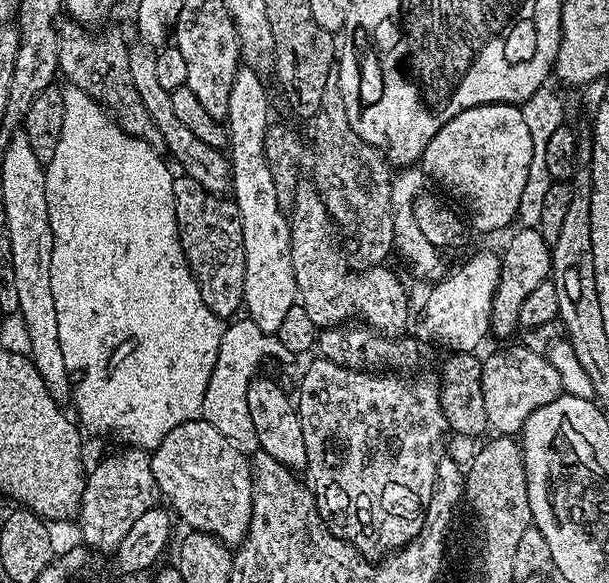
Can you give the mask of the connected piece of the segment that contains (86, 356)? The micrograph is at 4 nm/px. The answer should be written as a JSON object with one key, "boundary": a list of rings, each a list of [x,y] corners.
{"boundary":[[[66,87],[62,89],[62,98],[64,99],[64,127],[60,131],[60,143],[56,146],[56,155],[52,155],[49,165],[45,166],[46,175],[46,189],[47,189],[47,209],[48,209],[48,223],[51,225],[52,239],[52,253],[51,253],[51,285],[53,302],[56,307],[56,320],[60,333],[60,348],[64,353],[64,359],[67,361],[69,368],[75,374],[78,373],[82,376],[82,386],[77,386],[76,397],[79,397],[78,409],[82,415],[81,424],[87,425],[90,429],[99,429],[102,433],[110,433],[115,429],[118,433],[135,433],[138,437],[144,437],[151,443],[159,443],[164,440],[168,435],[168,431],[172,431],[176,427],[180,427],[180,423],[188,423],[189,421],[197,421],[202,417],[202,408],[204,407],[204,395],[208,389],[208,383],[213,375],[213,369],[216,367],[217,353],[221,347],[221,337],[224,330],[223,321],[216,321],[210,313],[202,306],[202,301],[199,301],[198,290],[194,287],[194,283],[187,276],[186,267],[188,266],[188,254],[184,248],[183,238],[178,236],[178,220],[176,219],[176,211],[174,210],[174,194],[176,186],[174,186],[174,177],[170,174],[170,169],[165,165],[163,154],[152,151],[149,143],[140,137],[135,137],[133,134],[124,130],[123,126],[117,121],[114,122],[100,106],[97,105],[98,101],[95,100],[91,94],[86,91],[75,88]]]}

